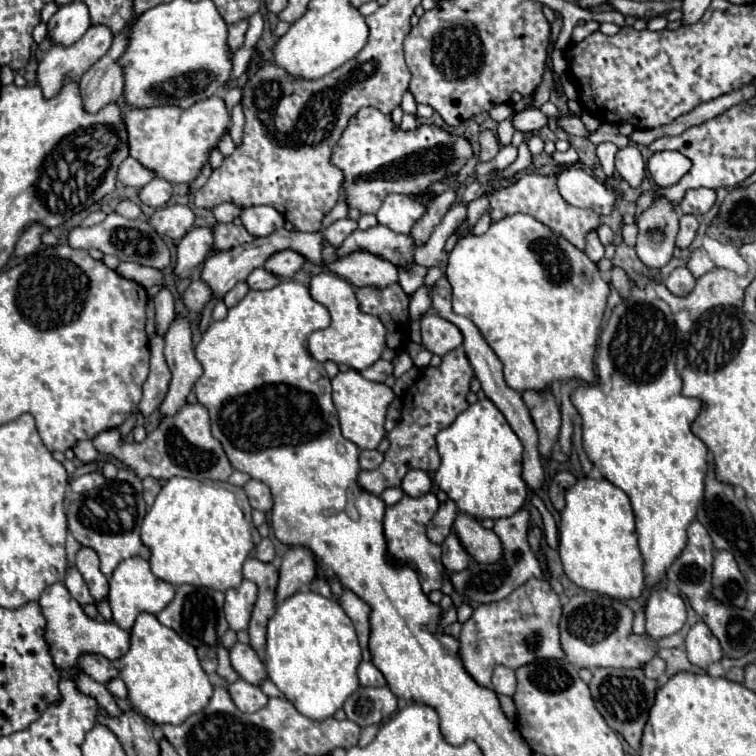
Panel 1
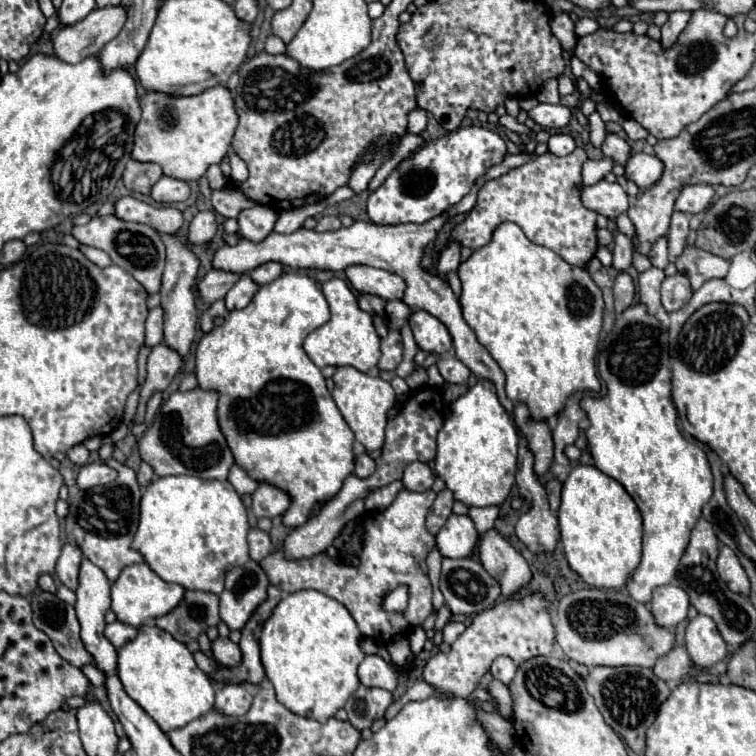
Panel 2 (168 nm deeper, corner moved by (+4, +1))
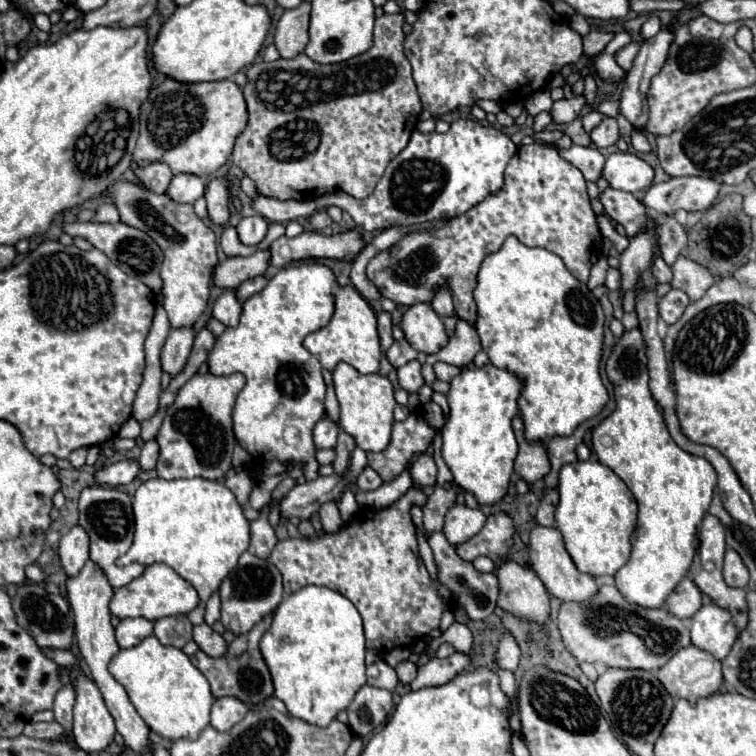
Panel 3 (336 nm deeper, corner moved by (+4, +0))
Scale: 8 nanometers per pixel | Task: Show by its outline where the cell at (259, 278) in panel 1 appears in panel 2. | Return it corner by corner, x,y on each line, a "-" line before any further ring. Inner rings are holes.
244,273
244,275
238,279
238,283
236,283
236,285
228,291
228,295
226,295
226,307
228,307
228,311
246,307
246,305
250,303
250,299
254,297
254,293
258,291
258,287
260,287
260,285
256,285
256,283
250,279
250,275

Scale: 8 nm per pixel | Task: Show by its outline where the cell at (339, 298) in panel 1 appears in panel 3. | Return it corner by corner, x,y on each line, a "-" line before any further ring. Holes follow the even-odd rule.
354,286
338,288
334,298
336,298
336,310
334,310
332,320
324,328
308,334
304,338
304,346
308,348
310,354
314,354
320,360
322,368
330,372
336,368
338,362
346,362
354,366
360,374
376,374
380,368
382,352
380,352
380,338
376,330
374,310

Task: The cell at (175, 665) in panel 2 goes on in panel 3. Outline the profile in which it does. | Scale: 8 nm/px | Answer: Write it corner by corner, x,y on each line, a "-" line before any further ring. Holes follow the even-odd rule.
156,636
144,638
134,648
120,650
110,662
110,674
126,688
130,702
148,728
162,738
194,740
208,726
214,702
208,680
182,650
162,646

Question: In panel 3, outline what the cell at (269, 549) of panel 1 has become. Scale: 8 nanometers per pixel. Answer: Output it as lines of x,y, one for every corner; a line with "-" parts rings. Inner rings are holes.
268,508
260,510
260,516
250,522
250,548
248,548
248,552
252,552
254,556
260,556
260,558
268,558
272,548
276,546
276,542
278,542
278,538
274,534
274,528
268,522

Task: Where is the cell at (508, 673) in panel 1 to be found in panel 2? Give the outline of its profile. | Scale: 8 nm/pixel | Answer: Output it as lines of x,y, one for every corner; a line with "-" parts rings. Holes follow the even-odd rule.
498,657
498,659
492,663
490,673
492,673
494,679
502,681
504,685
510,685
510,681
514,679
516,669
518,669
518,667
512,663
512,659
508,659
508,657

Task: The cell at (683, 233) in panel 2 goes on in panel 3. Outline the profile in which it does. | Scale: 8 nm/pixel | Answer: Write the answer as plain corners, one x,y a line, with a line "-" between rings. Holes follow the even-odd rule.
668,216
658,226
658,244
660,244
660,250
662,250
662,258
668,266
672,266
676,262
682,248
686,248
686,242
688,242
686,228
680,226
672,216

